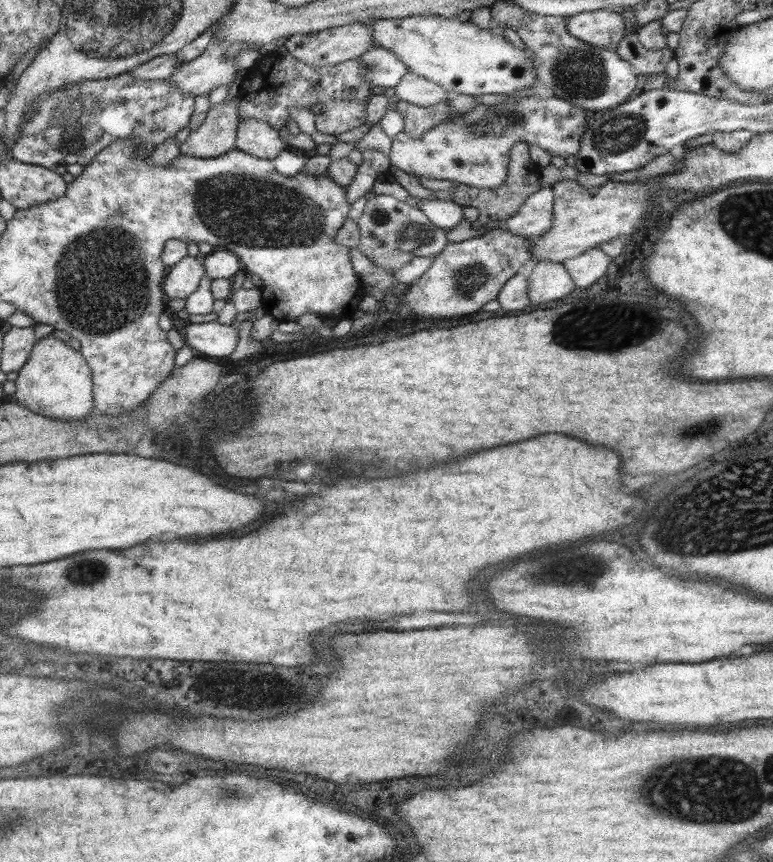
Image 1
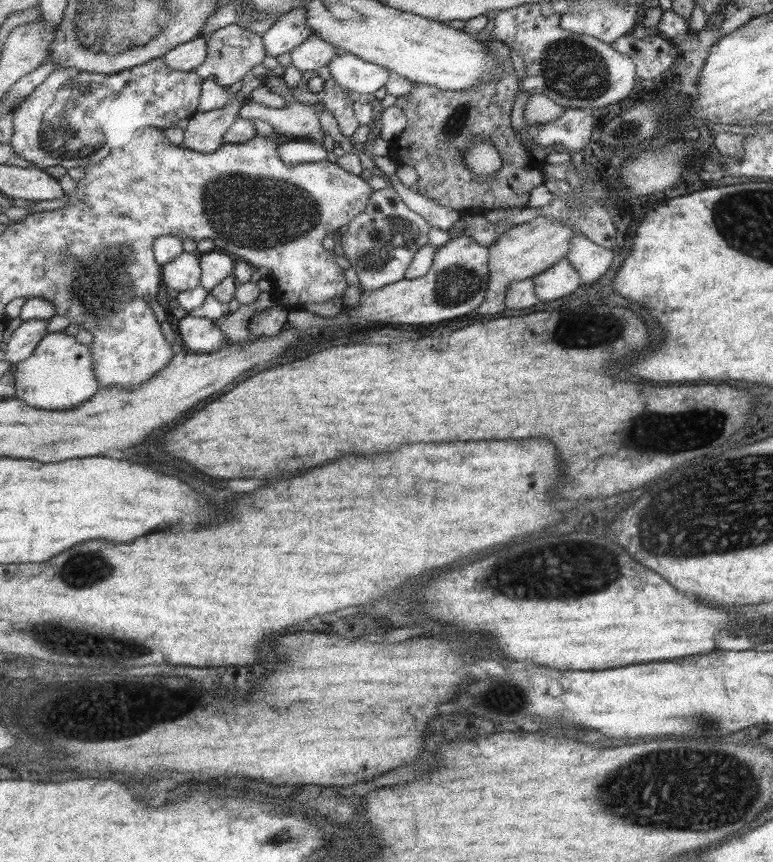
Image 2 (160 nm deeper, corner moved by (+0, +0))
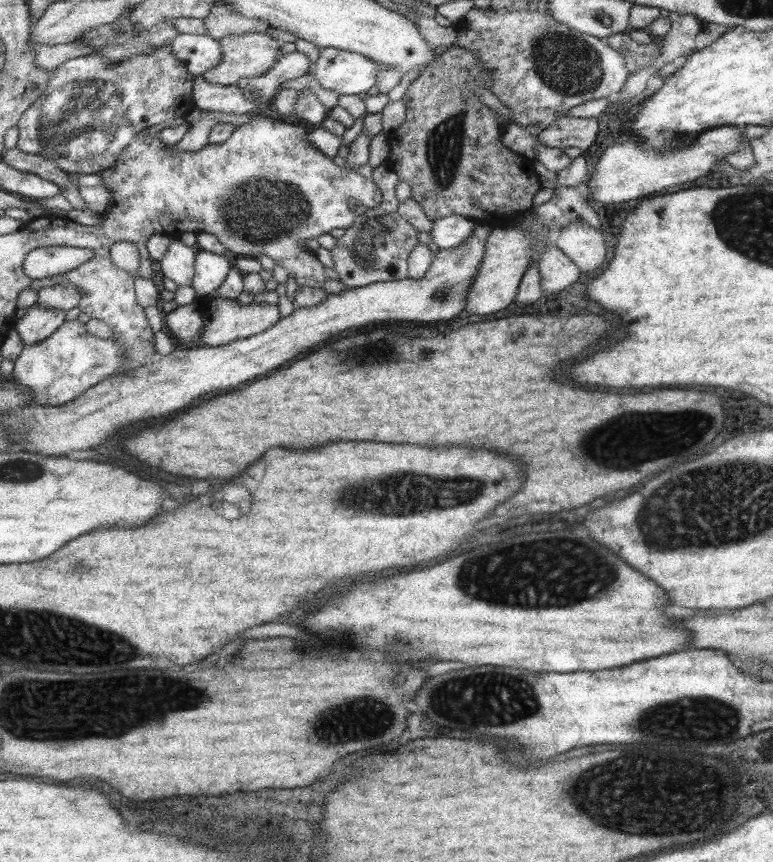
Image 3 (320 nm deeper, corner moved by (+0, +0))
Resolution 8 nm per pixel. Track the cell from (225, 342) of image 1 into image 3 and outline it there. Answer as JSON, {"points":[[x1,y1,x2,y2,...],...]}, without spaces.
{"points":[[201,299,185,306,177,306,170,313,166,313,166,327,169,335,176,344,183,344,185,348,197,345,204,327]]}

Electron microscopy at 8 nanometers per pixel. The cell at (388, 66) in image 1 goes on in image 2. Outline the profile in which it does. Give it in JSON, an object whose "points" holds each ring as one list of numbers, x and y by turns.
{"points":[[337,51,334,55,326,64,327,73,343,90,353,90,361,96,373,94,388,80,390,73,384,67,365,62,347,52]]}

